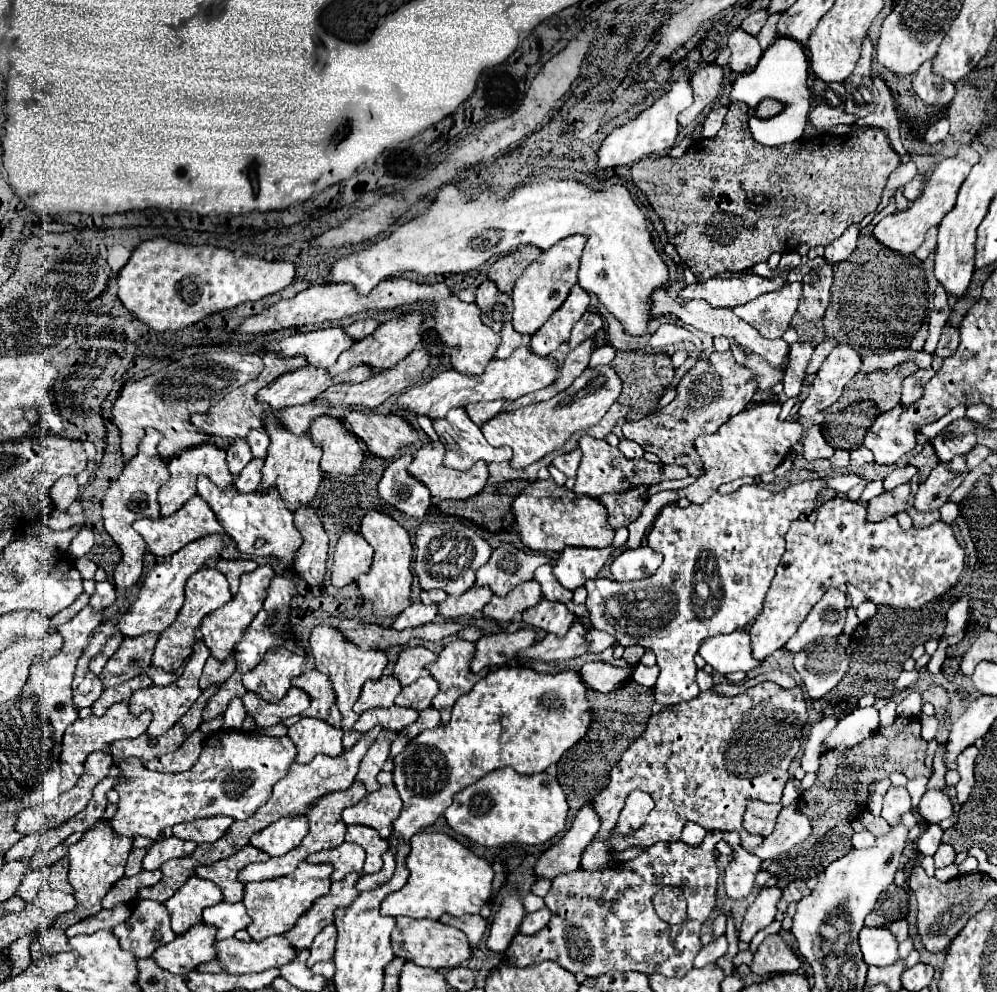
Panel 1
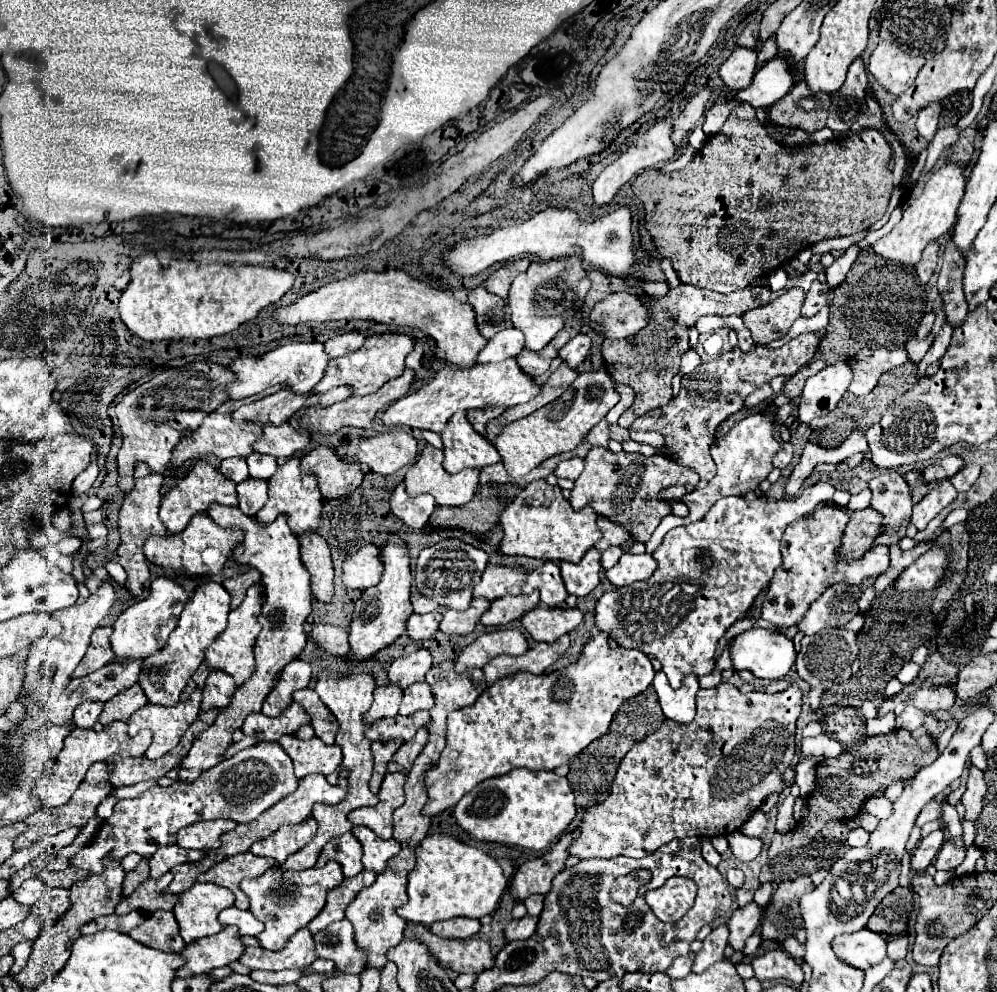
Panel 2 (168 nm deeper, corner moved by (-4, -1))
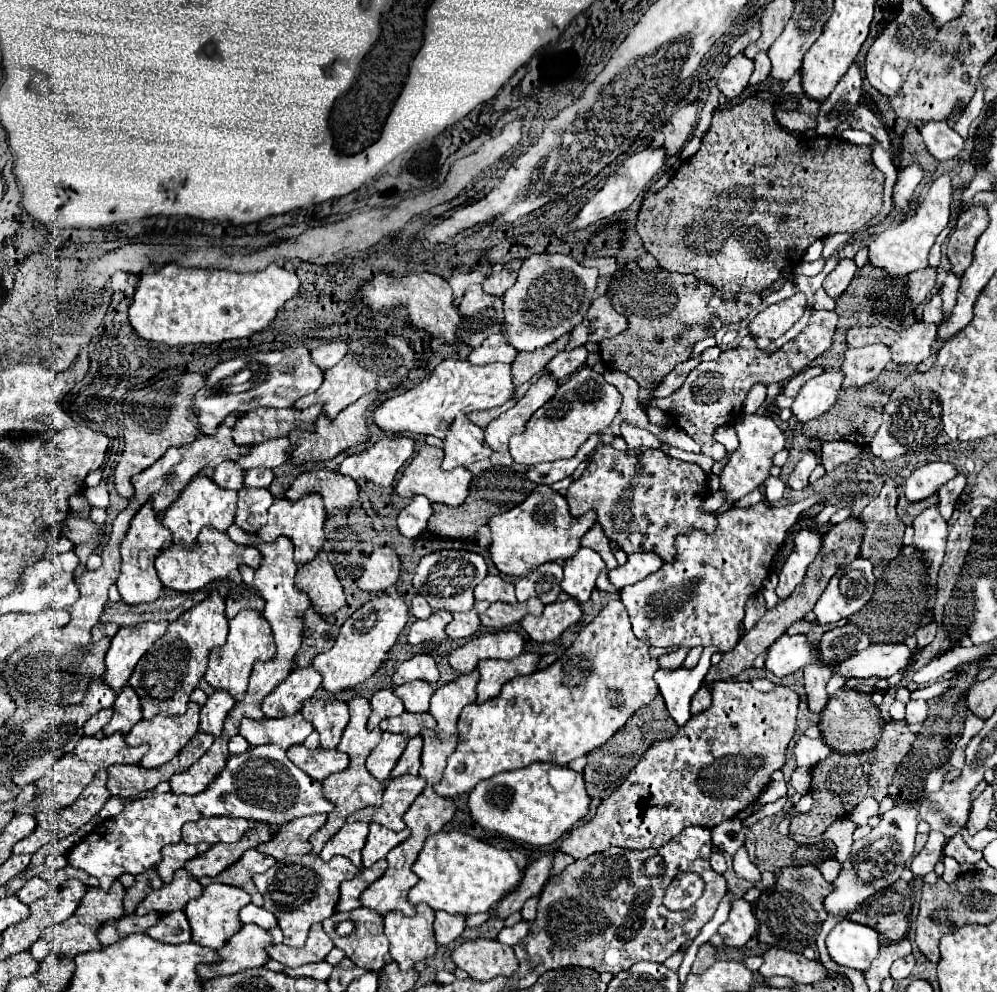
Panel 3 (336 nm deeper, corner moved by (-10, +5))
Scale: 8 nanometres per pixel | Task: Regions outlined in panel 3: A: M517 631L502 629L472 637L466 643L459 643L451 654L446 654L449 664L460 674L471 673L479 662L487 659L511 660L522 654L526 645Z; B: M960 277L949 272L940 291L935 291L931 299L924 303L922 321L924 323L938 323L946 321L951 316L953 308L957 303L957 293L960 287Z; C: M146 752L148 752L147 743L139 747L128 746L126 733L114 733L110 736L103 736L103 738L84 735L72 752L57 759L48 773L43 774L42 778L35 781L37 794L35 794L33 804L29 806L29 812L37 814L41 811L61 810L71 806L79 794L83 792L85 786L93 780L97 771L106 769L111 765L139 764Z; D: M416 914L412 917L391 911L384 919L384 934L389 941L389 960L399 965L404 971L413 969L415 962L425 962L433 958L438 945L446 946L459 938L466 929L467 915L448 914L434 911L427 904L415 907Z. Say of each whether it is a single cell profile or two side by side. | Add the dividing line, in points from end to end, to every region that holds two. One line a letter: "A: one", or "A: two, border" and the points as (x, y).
A: one
B: two, border (938, 291), (941, 299), (941, 319)
C: one
D: two, border (434, 911), (432, 930), (435, 941), (438, 944)

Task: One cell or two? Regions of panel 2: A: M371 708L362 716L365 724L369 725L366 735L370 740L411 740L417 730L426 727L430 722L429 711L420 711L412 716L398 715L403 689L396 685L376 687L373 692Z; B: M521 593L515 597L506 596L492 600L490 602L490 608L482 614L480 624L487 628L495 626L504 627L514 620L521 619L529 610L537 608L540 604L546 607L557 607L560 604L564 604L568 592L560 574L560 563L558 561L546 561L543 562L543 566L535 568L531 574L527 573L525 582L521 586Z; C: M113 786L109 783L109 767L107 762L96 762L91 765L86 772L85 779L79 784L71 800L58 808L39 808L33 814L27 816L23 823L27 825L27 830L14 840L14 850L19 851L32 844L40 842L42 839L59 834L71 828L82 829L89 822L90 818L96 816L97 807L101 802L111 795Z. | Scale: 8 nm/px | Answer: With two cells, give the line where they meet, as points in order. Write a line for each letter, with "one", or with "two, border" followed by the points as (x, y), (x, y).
A: two, border (397, 715), (382, 717), (369, 725)
B: two, border (521, 594), (531, 593), (535, 590), (541, 603)
C: one

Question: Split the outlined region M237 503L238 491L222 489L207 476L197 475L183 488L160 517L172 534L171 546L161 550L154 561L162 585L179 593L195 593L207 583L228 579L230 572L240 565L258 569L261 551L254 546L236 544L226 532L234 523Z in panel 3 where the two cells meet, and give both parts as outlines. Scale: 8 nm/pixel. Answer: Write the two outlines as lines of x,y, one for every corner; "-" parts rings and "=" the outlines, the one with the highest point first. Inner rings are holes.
197,475
189,485
183,488
183,492
179,494
175,502
161,513
160,520
168,530
171,530
172,543
180,546
194,545
199,532
204,527
226,532
234,523
237,503
238,491
222,489
211,478
=
204,527
194,545
180,546
171,543
171,546
155,556
154,565
162,585
179,593
195,593
203,589
207,583
228,579
230,572
238,569
240,565
258,569
261,559
261,551
256,547
236,544
227,532

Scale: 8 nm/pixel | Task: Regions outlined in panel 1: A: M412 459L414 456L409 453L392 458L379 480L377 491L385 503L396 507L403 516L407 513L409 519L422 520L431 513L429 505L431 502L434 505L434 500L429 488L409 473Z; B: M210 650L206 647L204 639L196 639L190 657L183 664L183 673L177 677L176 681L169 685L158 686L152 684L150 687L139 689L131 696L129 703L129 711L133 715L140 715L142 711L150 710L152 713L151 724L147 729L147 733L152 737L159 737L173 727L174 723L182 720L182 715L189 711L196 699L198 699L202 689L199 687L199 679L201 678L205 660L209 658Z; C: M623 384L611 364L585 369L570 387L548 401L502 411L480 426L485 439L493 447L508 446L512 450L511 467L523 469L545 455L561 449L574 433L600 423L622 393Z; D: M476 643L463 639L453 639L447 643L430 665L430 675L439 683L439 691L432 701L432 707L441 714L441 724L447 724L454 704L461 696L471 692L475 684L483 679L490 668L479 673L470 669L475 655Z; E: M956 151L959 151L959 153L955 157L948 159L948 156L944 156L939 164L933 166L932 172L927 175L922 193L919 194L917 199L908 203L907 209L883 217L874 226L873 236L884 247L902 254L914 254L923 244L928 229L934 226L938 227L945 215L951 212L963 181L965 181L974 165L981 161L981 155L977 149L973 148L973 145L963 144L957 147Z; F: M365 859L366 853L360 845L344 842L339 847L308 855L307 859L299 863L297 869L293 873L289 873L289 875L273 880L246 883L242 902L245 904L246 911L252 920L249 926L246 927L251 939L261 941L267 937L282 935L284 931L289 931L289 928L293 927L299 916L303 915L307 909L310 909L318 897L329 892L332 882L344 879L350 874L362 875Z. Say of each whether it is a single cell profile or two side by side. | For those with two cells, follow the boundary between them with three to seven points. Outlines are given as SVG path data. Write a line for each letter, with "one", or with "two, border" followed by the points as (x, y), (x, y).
A: one
B: one
C: one
D: one
E: one
F: two, border (306, 859), (311, 863), (328, 862), (332, 866), (329, 878), (332, 881)

